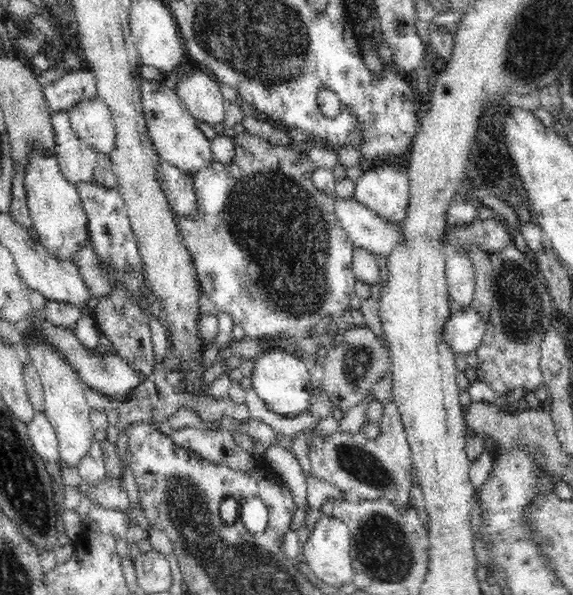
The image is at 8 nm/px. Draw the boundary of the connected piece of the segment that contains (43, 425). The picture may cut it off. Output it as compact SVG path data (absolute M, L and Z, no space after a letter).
M42 412L34 415L34 420L27 426L33 447L45 461L59 460L59 442L49 418Z

